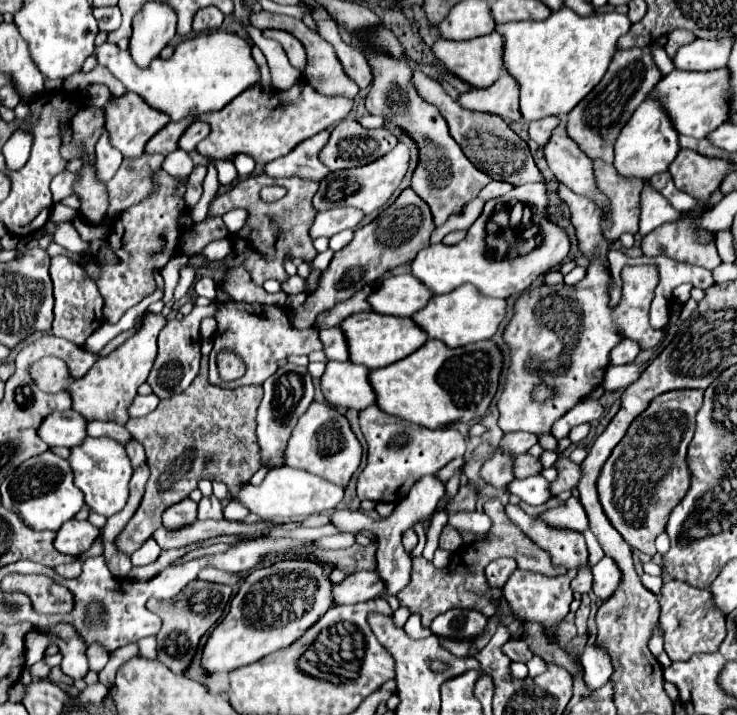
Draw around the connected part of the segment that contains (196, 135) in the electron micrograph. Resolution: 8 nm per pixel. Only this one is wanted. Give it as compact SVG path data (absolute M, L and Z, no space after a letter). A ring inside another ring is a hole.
M193 122L181 136L179 140L179 148L185 152L193 152L195 146L209 134L209 126L203 122Z

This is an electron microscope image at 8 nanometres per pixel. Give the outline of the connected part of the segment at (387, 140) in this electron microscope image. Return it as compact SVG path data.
M343 120L333 128L331 138L321 150L319 160L329 170L357 168L379 160L395 146L397 138L387 128L367 130L355 120Z

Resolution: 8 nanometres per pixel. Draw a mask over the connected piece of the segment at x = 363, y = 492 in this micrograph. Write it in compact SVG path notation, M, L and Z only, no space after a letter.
M377 406L359 412L359 426L367 440L367 466L357 480L357 496L361 500L399 502L421 476L435 474L449 460L461 458L467 450L463 434L455 428L429 430L397 416L389 416Z

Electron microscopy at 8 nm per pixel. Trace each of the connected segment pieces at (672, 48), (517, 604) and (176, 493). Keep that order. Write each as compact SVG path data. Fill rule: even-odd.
M673 30L673 32L667 36L667 44L665 44L667 56L673 58L675 52L677 52L677 48L681 48L681 46L693 42L693 40L695 40L695 36L693 36L689 30Z
M515 570L513 576L503 584L503 600L509 604L511 614L523 622L537 622L543 628L543 634L555 642L557 640L557 626L565 620L569 614L569 604L573 600L573 592L569 588L569 582L577 576L575 570L569 570L565 576L549 578L541 576L537 572L527 570Z
M207 356L201 358L201 372L185 392L161 400L151 414L131 418L125 424L129 434L143 444L151 468L141 506L117 536L117 550L125 554L133 554L161 526L163 512L187 498L201 478L221 480L229 492L235 492L241 482L247 482L261 468L255 414L263 396L262 385L225 390L209 384L207 360Z

